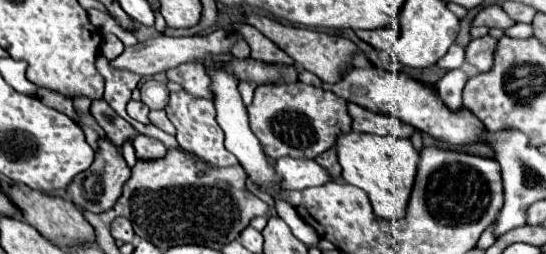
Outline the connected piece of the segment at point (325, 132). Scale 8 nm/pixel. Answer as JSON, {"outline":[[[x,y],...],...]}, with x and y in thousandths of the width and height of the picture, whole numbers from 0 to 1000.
{"outline":[[[551,319],[529,335],[474,335],[452,437],[460,516],[478,555],[485,610],[496,626],[522,610],[544,626],[577,626],[614,571],[621,524],[643,516],[636,398],[617,382],[610,358],[577,350]]]}

